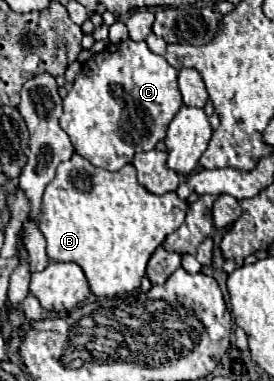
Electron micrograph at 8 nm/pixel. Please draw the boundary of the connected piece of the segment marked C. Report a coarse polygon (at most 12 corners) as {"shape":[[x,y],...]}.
{"shape":[[144,41],[82,65],[60,127],[120,171],[182,105],[178,71]]}

